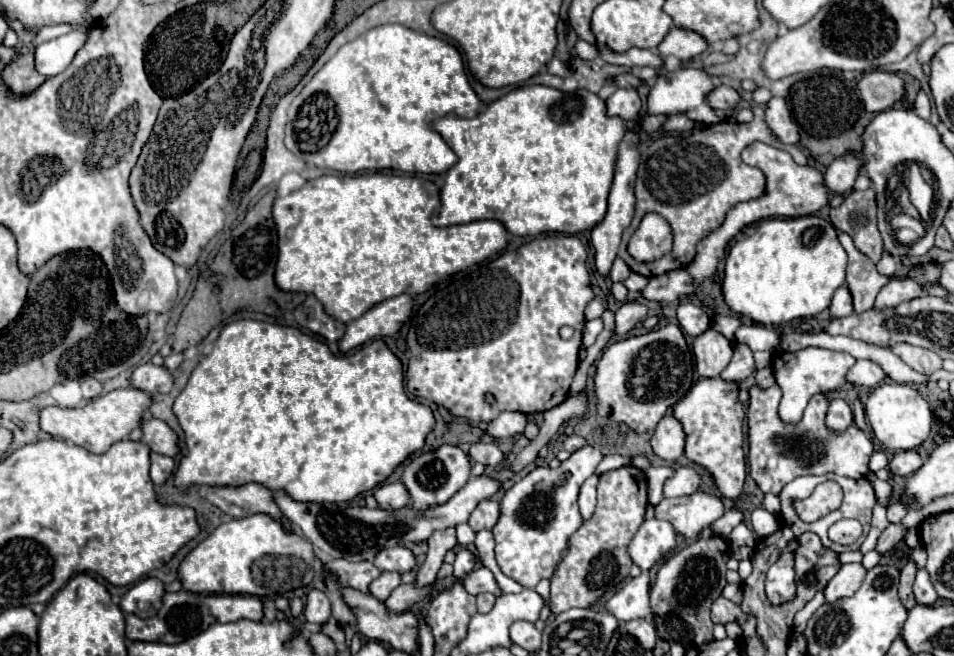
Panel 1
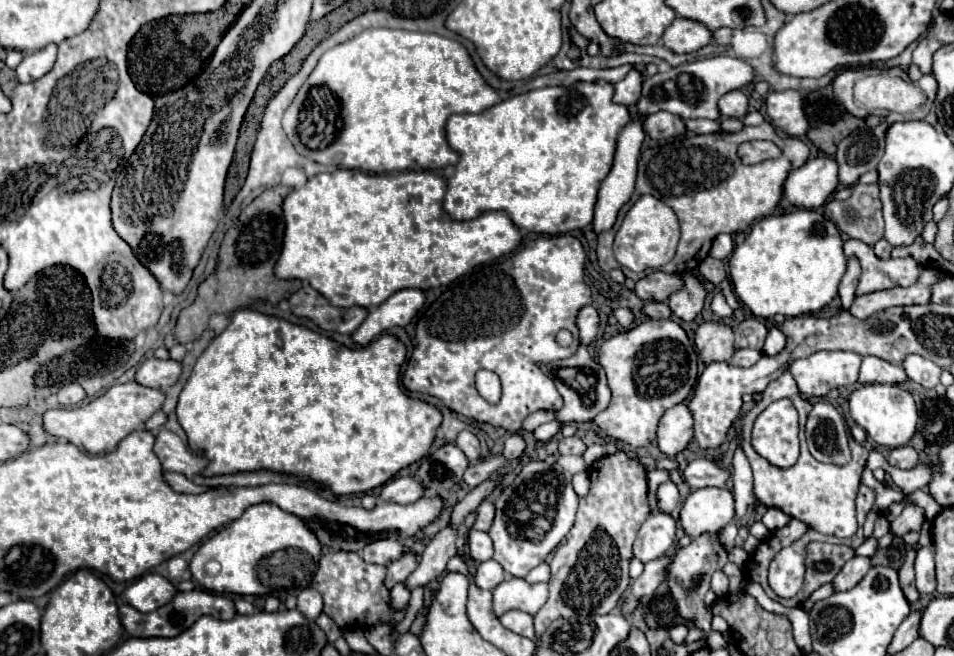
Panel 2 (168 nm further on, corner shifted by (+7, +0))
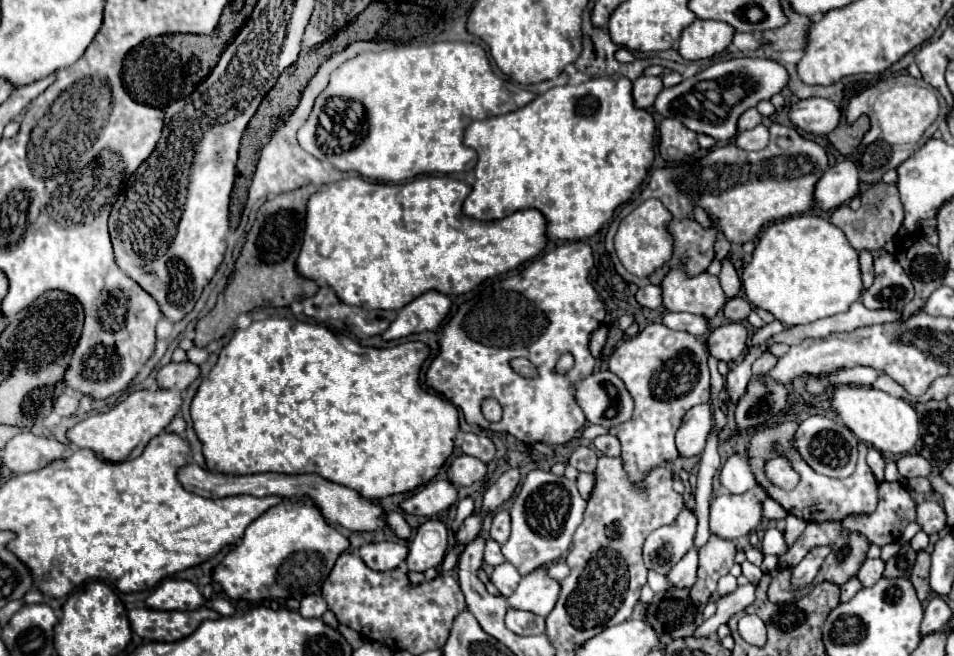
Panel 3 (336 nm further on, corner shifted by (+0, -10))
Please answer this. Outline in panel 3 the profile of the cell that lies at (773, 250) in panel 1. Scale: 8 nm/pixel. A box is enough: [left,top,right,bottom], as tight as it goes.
[742,214,864,326]

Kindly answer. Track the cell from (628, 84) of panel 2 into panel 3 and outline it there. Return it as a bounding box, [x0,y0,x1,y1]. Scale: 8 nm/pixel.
[632,76,664,108]

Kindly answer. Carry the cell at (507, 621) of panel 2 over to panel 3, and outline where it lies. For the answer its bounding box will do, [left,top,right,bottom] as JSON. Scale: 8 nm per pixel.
[506,608,544,636]

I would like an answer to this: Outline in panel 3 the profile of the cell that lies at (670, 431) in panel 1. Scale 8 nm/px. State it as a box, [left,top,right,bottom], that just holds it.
[676,404,714,456]

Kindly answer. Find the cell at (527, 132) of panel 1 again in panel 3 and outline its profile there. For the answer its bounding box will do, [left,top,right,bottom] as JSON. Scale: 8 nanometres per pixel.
[464,76,656,242]

